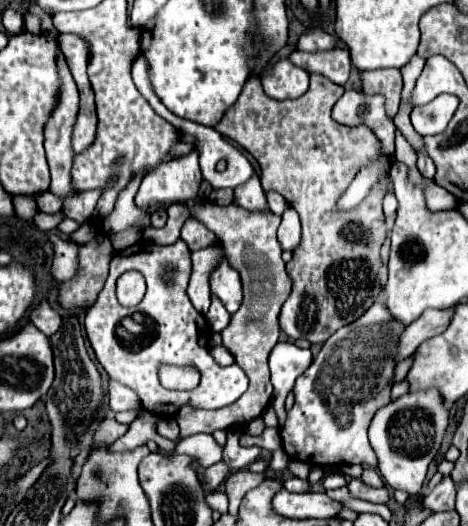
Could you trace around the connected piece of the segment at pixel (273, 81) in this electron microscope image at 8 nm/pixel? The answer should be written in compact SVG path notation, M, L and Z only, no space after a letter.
M280 58L272 68L260 76L264 92L274 100L300 98L308 86L308 72L292 66L288 58Z

